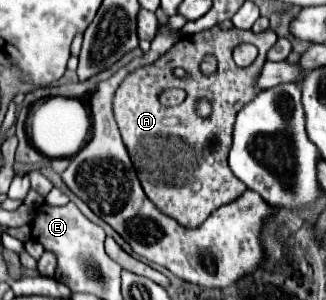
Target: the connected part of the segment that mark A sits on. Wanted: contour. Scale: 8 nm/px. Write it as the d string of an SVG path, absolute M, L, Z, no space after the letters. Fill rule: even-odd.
M230 21L218 23L208 31L186 35L154 65L132 71L114 95L114 117L144 193L162 213L188 229L200 227L212 211L236 201L246 191L246 185L236 179L228 167L232 131L238 111L262 91L256 79L266 61L266 53L276 39L278 37L272 29L256 35L252 31L236 29ZM242 43L258 47L256 61L246 69L236 67L232 59L234 47ZM206 55L214 55L218 61L218 69L212 75L200 71L200 63ZM176 67L186 69L188 77L178 79L174 75ZM166 89L184 89L186 99L182 105L162 105L160 95ZM200 99L206 99L212 105L210 117L196 115L196 103Z

